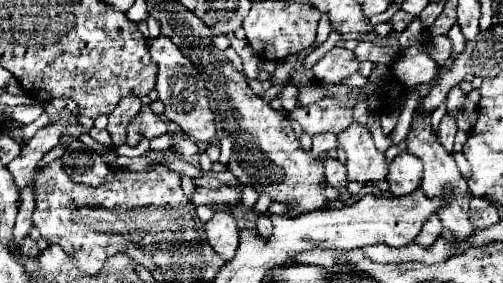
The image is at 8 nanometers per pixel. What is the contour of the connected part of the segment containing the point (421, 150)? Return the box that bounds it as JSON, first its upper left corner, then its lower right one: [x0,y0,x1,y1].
[408,118,474,238]

